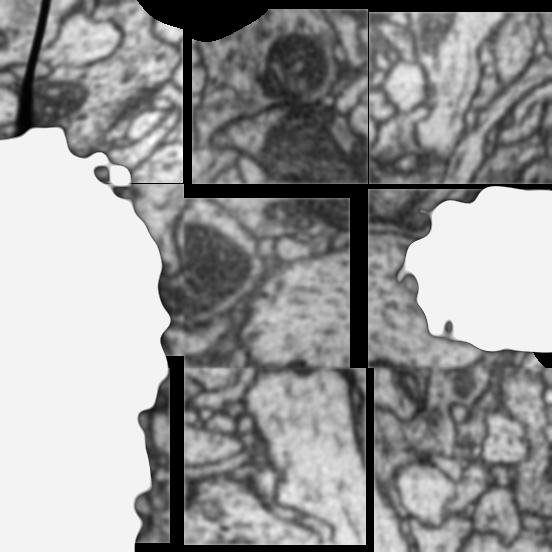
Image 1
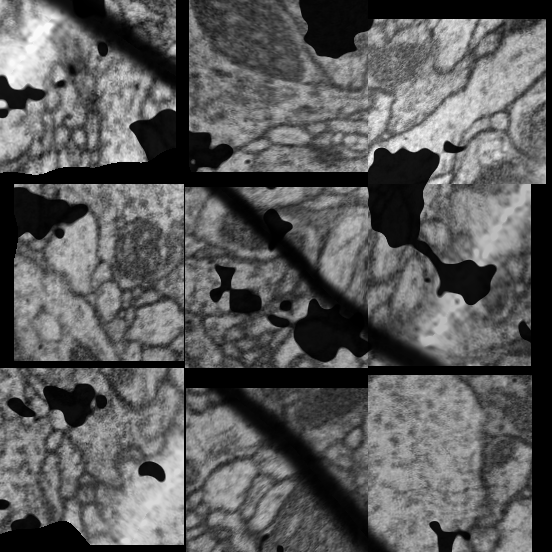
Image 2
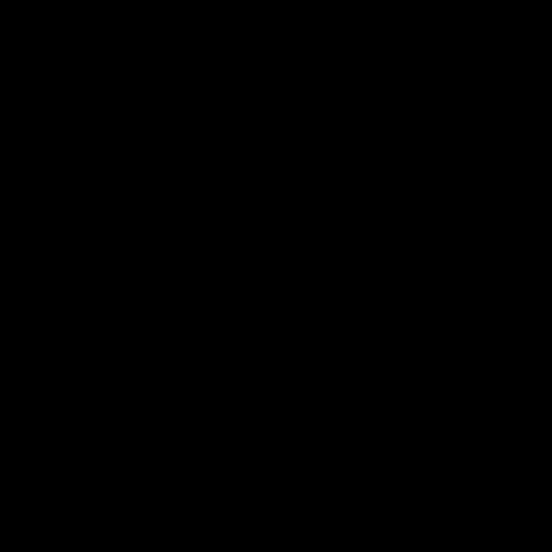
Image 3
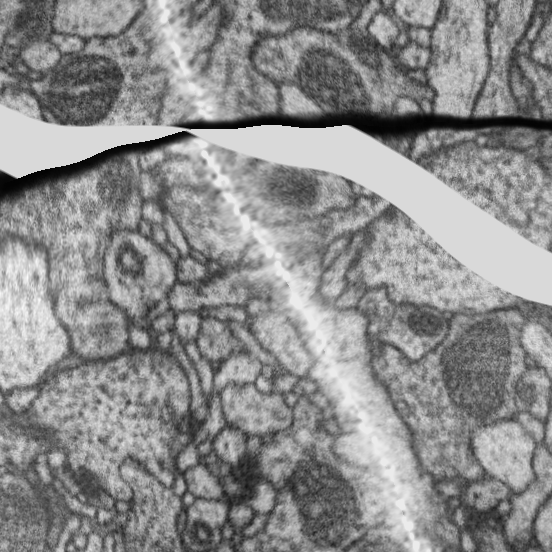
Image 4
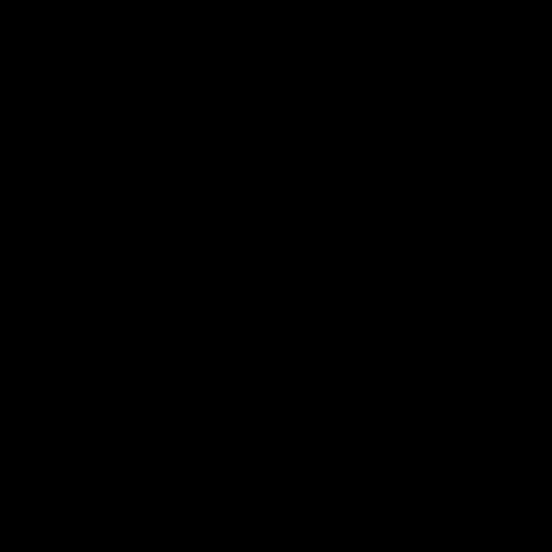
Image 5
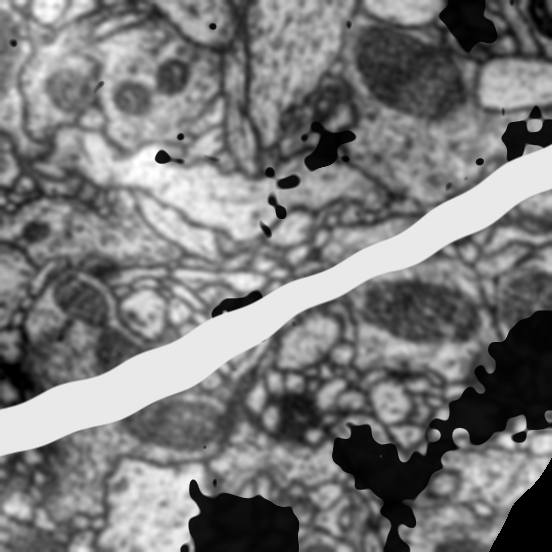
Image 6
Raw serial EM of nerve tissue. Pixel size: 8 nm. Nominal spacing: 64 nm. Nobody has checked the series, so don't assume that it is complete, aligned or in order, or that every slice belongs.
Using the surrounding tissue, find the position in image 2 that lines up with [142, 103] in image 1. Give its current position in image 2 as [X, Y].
[332, 154]

